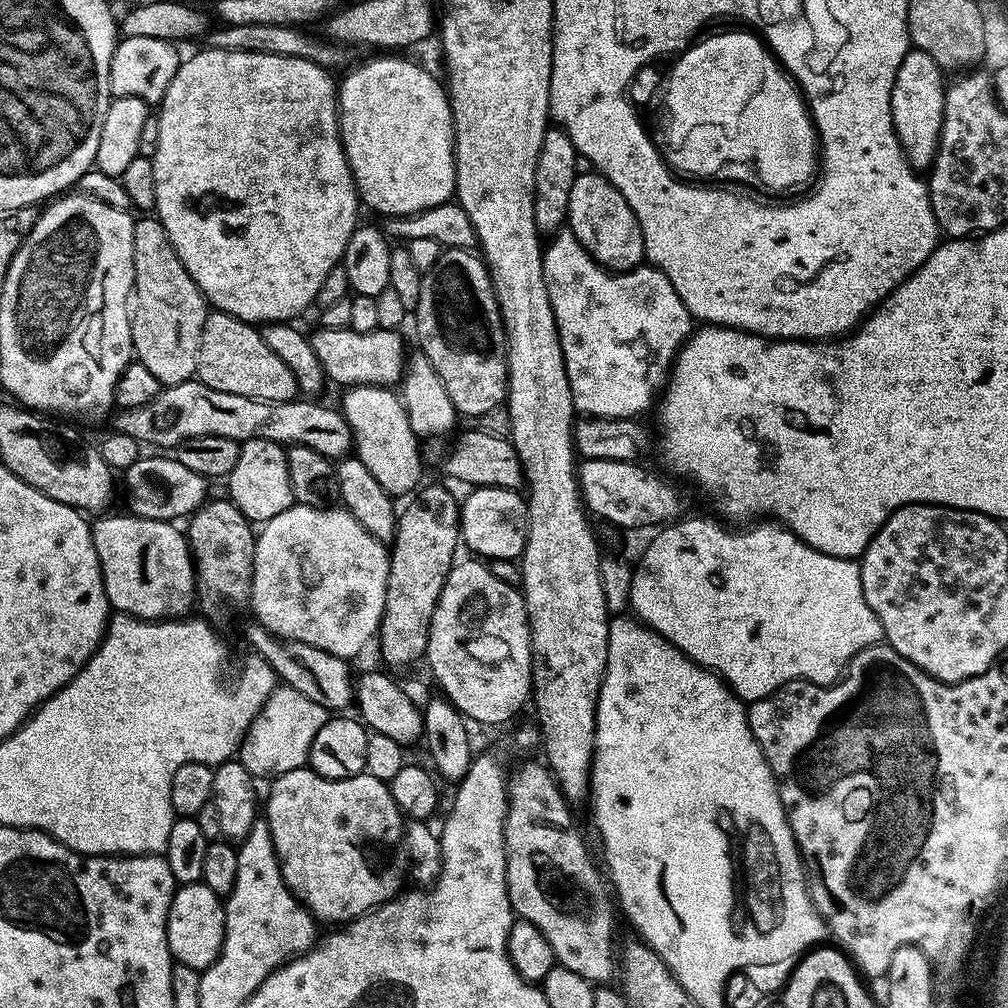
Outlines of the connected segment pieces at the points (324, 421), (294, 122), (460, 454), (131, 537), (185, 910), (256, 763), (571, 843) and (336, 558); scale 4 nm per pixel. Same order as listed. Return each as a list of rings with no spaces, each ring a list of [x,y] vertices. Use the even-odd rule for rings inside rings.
[[[193,378],[181,384],[167,385],[150,402],[136,408],[117,411],[115,431],[130,434],[141,445],[153,444],[156,450],[172,450],[183,440],[199,436],[230,438],[237,442],[266,438],[285,446],[309,446],[331,460],[343,459],[352,449],[352,431],[339,409],[323,408],[308,398],[295,400],[255,400],[242,394],[210,390]]]
[[[205,47],[204,52],[196,52],[192,57],[185,59],[181,63],[180,68],[174,74],[174,82],[170,82],[170,86],[166,90],[163,100],[158,105],[160,111],[160,125],[156,128],[156,156],[151,157],[154,166],[154,186],[156,187],[156,206],[155,215],[162,222],[162,226],[166,230],[166,234],[170,238],[170,242],[174,246],[174,250],[178,254],[178,258],[182,262],[182,266],[186,266],[186,270],[190,274],[190,278],[194,278],[194,282],[200,287],[204,293],[204,299],[215,311],[225,312],[231,316],[236,316],[240,320],[245,320],[253,326],[263,326],[265,324],[275,324],[277,322],[292,322],[299,312],[304,312],[308,307],[317,303],[316,295],[322,287],[322,282],[326,276],[339,265],[344,259],[344,251],[351,238],[351,234],[358,227],[358,206],[360,207],[359,191],[356,187],[356,181],[353,178],[352,168],[349,166],[348,159],[344,153],[344,143],[340,140],[340,109],[338,107],[338,84],[334,79],[333,73],[327,68],[323,68],[320,64],[310,62],[306,58],[294,58],[293,56],[279,56],[278,54],[250,54],[249,52],[235,52],[234,50],[222,50],[221,48]]]
[[[464,432],[452,444],[452,449],[444,456],[443,443],[432,442],[423,449],[425,461],[440,464],[444,460],[444,472],[461,480],[467,486],[478,488],[511,488],[519,489],[525,483],[524,470],[520,466],[520,459],[511,439],[495,436],[492,432]],[[520,484],[520,485],[519,485]]]
[[[104,514],[99,517],[100,521],[95,521],[92,524],[92,537],[94,538],[94,550],[98,550],[98,562],[102,570],[102,578],[106,586],[106,594],[108,595],[108,603],[117,613],[134,616],[137,620],[175,620],[177,618],[184,618],[189,615],[188,612],[194,608],[194,601],[197,599],[196,595],[196,565],[192,558],[192,551],[188,549],[188,542],[183,531],[180,532],[175,523],[167,520],[144,520],[140,516],[133,516],[131,514],[123,514],[124,516],[112,516],[113,514]]]
[[[203,882],[179,885],[170,902],[166,934],[172,959],[177,965],[185,964],[195,970],[210,967],[224,945],[224,900]]]
[[[277,686],[270,698],[266,698],[262,710],[244,735],[238,753],[240,764],[246,766],[253,778],[275,778],[290,770],[305,767],[310,746],[318,735],[318,730],[326,726],[329,718],[329,709],[314,702],[314,698],[306,698],[306,694],[298,694],[298,690],[287,686]]]
[[[543,763],[540,764],[520,764],[516,769],[511,769],[508,776],[508,813],[504,823],[504,845],[506,846],[506,858],[508,859],[508,893],[512,903],[512,911],[517,917],[542,930],[546,942],[550,942],[550,950],[554,950],[556,963],[566,970],[573,971],[574,974],[580,974],[582,978],[591,982],[608,982],[608,980],[617,975],[618,972],[618,943],[616,944],[616,916],[618,917],[618,908],[614,903],[613,893],[610,891],[609,881],[605,873],[596,869],[596,864],[592,861],[592,856],[588,853],[588,848],[584,845],[584,840],[580,837],[580,832],[576,829],[576,824],[572,821],[572,812],[569,801],[564,799],[560,788],[556,784],[552,773],[548,771]]]
[[[293,503],[292,507],[282,510],[274,518],[263,521],[256,538],[256,553],[254,554],[254,578],[252,579],[252,595],[250,597],[250,608],[256,611],[255,619],[266,630],[270,630],[273,636],[280,637],[281,640],[297,640],[306,642],[310,646],[318,646],[318,650],[326,650],[335,656],[353,658],[368,643],[373,643],[374,637],[380,631],[380,619],[384,613],[384,603],[386,602],[386,582],[388,581],[388,558],[389,549],[385,541],[374,538],[359,522],[357,522],[347,508],[335,506],[313,506],[311,504]]]

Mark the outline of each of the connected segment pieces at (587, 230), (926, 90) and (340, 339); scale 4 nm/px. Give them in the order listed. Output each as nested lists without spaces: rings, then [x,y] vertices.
[[[595,170],[581,171],[570,190],[567,227],[603,268],[613,272],[629,272],[645,263],[644,235],[638,226],[634,210],[622,198],[620,191]]]
[[[909,50],[902,58],[898,66],[898,74],[894,78],[890,98],[892,121],[904,156],[908,163],[917,170],[931,169],[932,162],[936,158],[944,121],[945,87],[945,73],[938,66],[938,62],[930,58],[930,54]]]
[[[317,327],[310,339],[314,353],[318,356],[325,377],[336,384],[355,386],[358,384],[399,385],[404,374],[406,347],[399,331],[377,328],[375,332],[356,332],[350,327]]]

